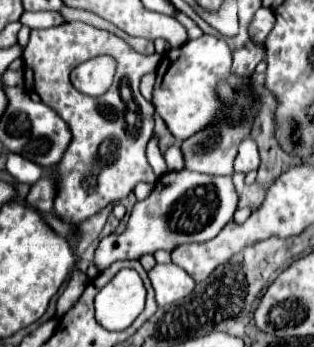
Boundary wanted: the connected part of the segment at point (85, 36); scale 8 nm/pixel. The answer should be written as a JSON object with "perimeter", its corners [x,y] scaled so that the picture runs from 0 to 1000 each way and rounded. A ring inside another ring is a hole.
{"perimeter":[[[197,66],[185,78],[166,78],[153,89],[102,89],[96,118],[76,147],[76,205],[89,216],[89,199],[102,199],[102,216],[115,216],[115,251],[108,262],[127,274],[127,285],[166,308],[217,360],[229,378],[229,412],[204,441],[204,458],[185,470],[185,562],[172,573],[172,614],[229,648],[255,648],[280,625],[306,620],[318,602],[331,602],[350,585],[369,585],[395,568],[408,568],[439,527],[497,527],[497,504],[465,458],[465,418],[490,383],[490,303],[465,291],[446,268],[446,228],[465,210],[497,210],[510,187],[510,159],[452,159],[420,147],[420,135],[389,118],[369,101],[350,101],[344,89],[312,89],[299,78],[280,78],[274,66]],[[350,159],[369,176],[369,216],[357,251],[318,274],[287,280],[255,268],[229,233],[223,210],[255,187],[299,164]]]}

